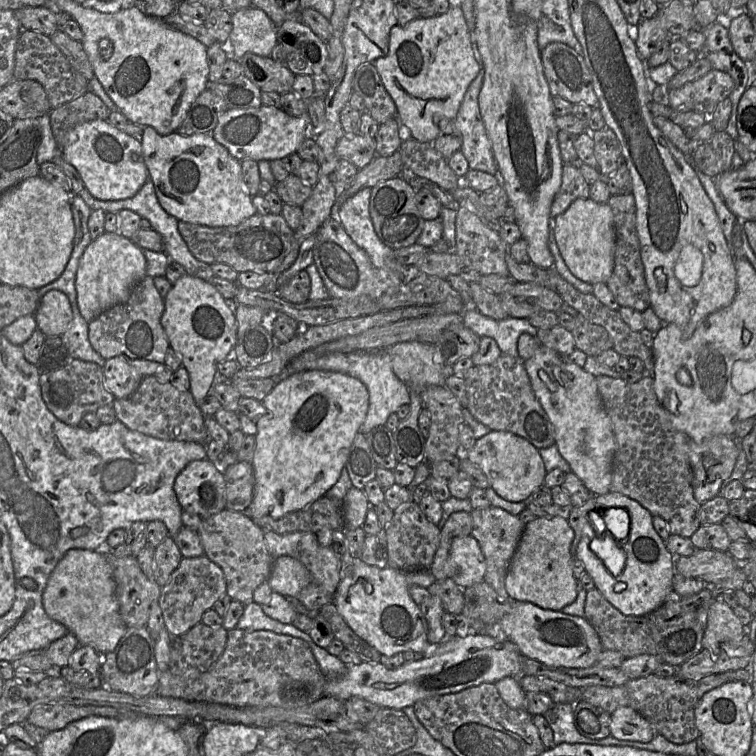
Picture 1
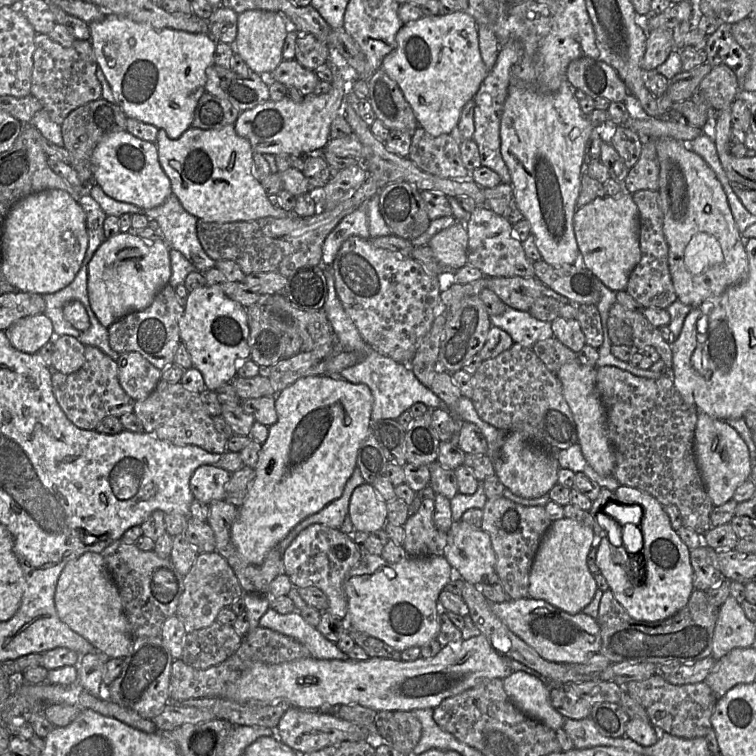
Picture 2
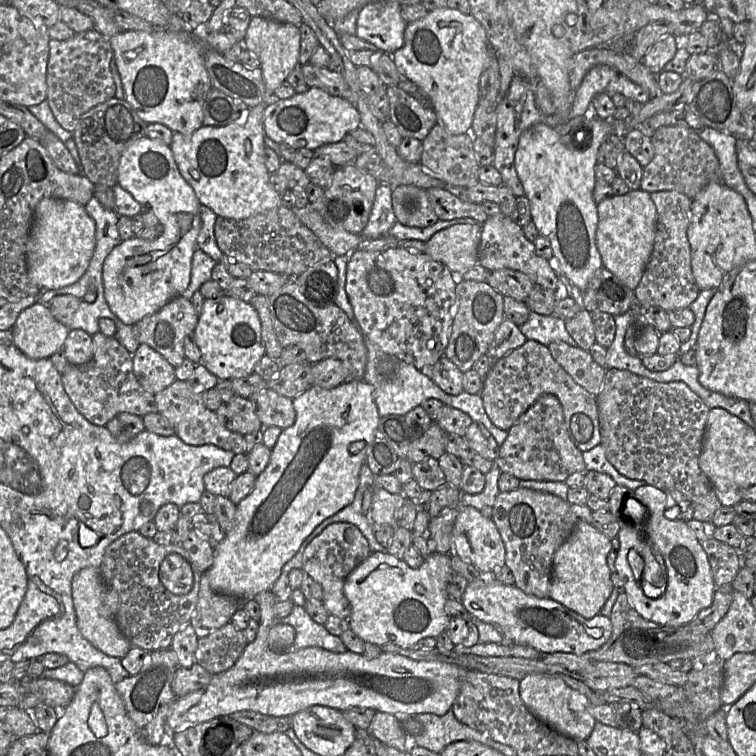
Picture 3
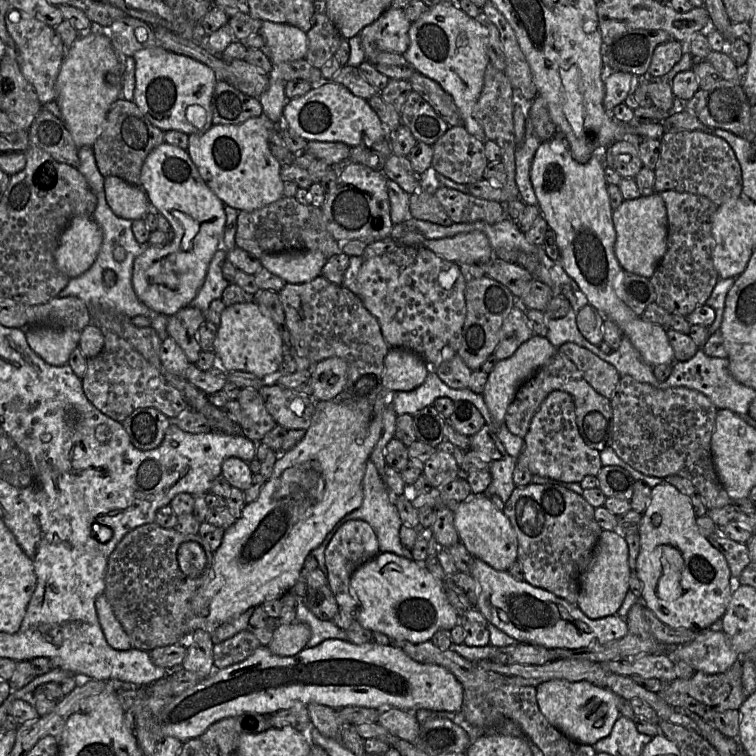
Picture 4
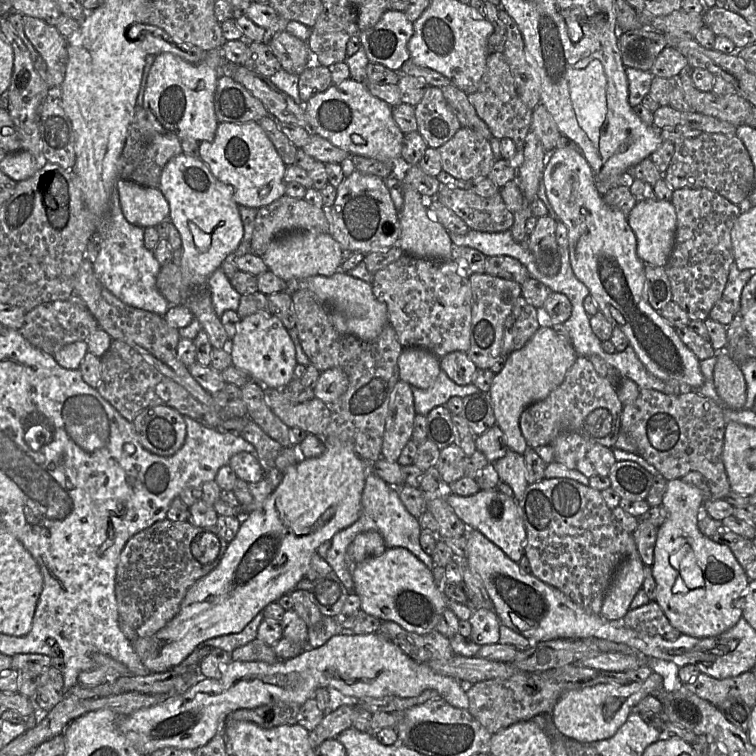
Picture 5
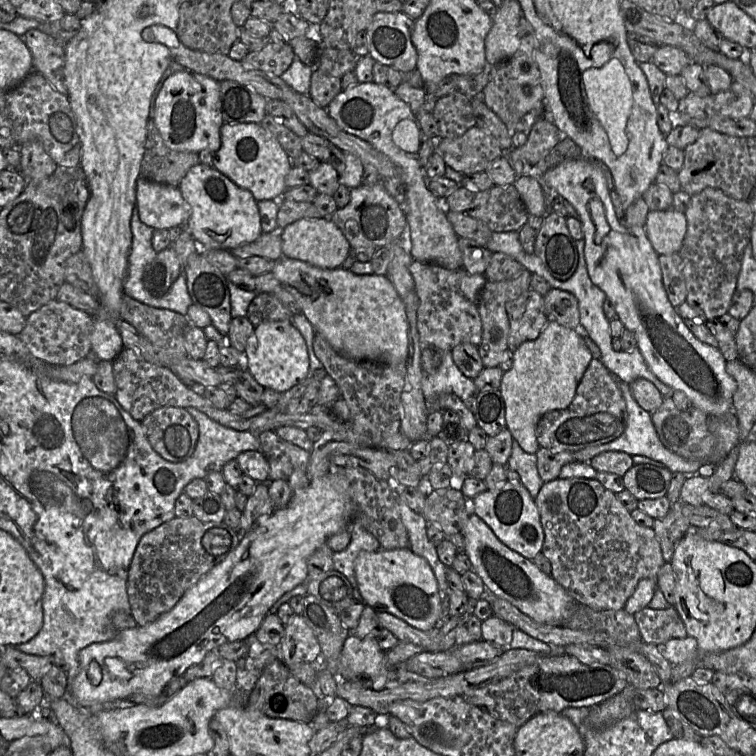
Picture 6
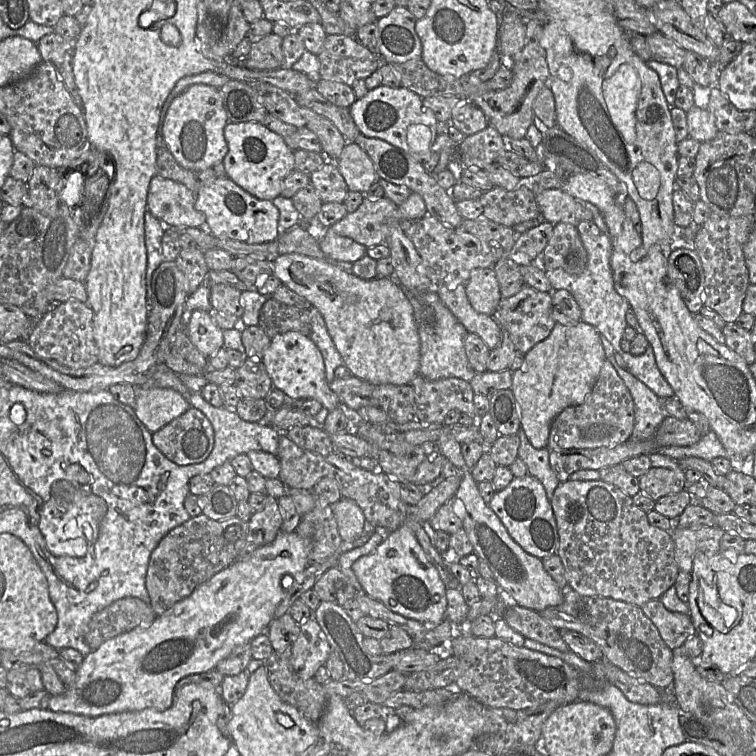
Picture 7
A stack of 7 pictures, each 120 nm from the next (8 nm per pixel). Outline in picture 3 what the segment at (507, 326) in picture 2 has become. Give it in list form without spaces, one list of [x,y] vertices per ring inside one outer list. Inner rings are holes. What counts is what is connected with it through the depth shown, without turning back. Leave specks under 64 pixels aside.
[[[531,311],[528,320],[519,328],[528,340],[534,340],[546,346],[556,341],[576,346],[566,330],[565,320],[557,316],[545,316]]]

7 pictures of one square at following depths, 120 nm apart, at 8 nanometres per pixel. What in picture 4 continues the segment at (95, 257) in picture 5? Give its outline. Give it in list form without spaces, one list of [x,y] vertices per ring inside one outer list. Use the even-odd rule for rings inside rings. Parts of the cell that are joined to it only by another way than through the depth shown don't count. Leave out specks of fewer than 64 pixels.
[[[83,146],[78,148],[78,157],[79,157],[79,168],[77,170],[85,177],[87,180],[92,192],[96,197],[96,208],[93,213],[92,218],[95,222],[99,225],[102,231],[102,244],[98,256],[93,263],[93,265],[83,274],[78,277],[70,279],[68,285],[60,291],[56,298],[63,298],[63,297],[77,297],[78,299],[82,300],[85,305],[87,306],[92,322],[92,311],[93,309],[109,309],[113,312],[117,312],[129,319],[135,318],[137,316],[151,316],[153,317],[154,313],[151,311],[144,303],[142,303],[132,285],[132,273],[133,273],[133,264],[134,260],[142,253],[144,250],[145,245],[140,245],[132,232],[132,221],[126,220],[120,217],[117,217],[112,210],[110,209],[109,205],[107,204],[105,191],[104,191],[104,179],[105,177],[102,176],[100,173],[94,153],[91,147]]]

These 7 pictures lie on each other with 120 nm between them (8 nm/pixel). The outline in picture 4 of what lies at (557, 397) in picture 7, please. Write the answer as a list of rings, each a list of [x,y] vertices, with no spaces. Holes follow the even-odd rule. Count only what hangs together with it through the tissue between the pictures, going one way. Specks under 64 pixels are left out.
[[[533,334],[508,358],[499,360],[493,370],[488,373],[483,396],[492,418],[497,423],[504,423],[507,408],[514,400],[522,384],[528,381],[538,369],[544,366],[558,352],[558,348],[541,335]]]

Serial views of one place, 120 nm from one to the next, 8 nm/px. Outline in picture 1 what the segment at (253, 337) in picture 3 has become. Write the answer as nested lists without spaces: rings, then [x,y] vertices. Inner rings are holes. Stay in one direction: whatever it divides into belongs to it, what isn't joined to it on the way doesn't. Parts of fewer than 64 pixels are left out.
[[[185,274],[172,284],[164,297],[161,325],[169,346],[181,359],[182,367],[189,373],[189,392],[199,405],[217,380],[220,362],[234,360],[233,350],[237,342],[237,323],[234,307],[209,282]]]

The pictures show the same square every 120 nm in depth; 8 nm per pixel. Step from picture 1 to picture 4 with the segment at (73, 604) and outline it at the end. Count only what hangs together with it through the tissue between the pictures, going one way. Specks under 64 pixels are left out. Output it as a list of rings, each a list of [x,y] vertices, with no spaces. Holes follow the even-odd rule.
[[[105,594],[96,599],[95,608],[100,627],[109,646],[119,651],[133,648],[129,636],[114,615]]]

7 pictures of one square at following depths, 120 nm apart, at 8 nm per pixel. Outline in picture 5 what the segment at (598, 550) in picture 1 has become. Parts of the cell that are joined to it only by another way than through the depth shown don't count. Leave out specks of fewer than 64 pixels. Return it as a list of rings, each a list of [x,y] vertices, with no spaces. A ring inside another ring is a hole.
[[[680,478],[667,481],[666,490],[662,499],[661,506],[666,510],[667,517],[659,527],[657,539],[654,547],[654,559],[651,565],[652,575],[655,580],[654,601],[661,607],[670,624],[683,635],[689,635],[695,638],[708,638],[718,636],[733,626],[742,618],[742,609],[744,609],[744,591],[746,590],[750,580],[748,579],[745,569],[737,562],[730,548],[714,542],[710,538],[703,535],[698,528],[698,519],[702,513],[703,507],[703,493],[702,491],[692,485],[684,483]]]

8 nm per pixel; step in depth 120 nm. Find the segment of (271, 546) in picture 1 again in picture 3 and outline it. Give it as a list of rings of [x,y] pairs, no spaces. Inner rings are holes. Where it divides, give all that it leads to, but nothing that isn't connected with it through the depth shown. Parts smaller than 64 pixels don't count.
[[[347,522],[327,526],[306,546],[300,569],[322,586],[324,593],[322,602],[331,615],[349,620],[351,605],[345,596],[344,584],[349,574],[371,553],[367,538],[356,525]]]

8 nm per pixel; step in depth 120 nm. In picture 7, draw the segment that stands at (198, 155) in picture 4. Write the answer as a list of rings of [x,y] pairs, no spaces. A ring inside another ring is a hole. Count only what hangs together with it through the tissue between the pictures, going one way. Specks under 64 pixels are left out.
[[[228,122],[224,128],[228,152],[222,163],[226,176],[241,188],[263,200],[273,200],[281,194],[285,179],[294,168],[294,151],[283,138],[259,122]]]

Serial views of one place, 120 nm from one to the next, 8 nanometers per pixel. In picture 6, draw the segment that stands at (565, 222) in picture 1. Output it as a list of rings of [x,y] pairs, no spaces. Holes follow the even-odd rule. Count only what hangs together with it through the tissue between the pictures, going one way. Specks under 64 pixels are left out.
[[[675,208],[664,211],[650,211],[645,231],[657,254],[671,255],[679,252],[687,232],[684,213]]]

